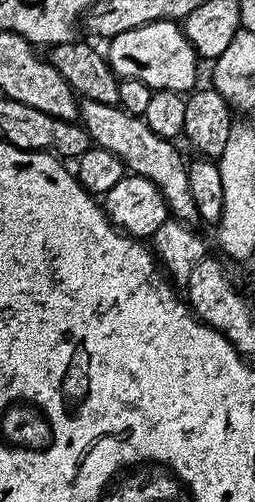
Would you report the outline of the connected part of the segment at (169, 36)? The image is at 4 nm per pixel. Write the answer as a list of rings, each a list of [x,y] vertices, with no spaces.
[[[159,21],[130,28],[114,35],[107,43],[106,57],[117,78],[129,82],[144,82],[151,90],[188,92],[197,85],[198,55],[183,29],[175,21]]]

